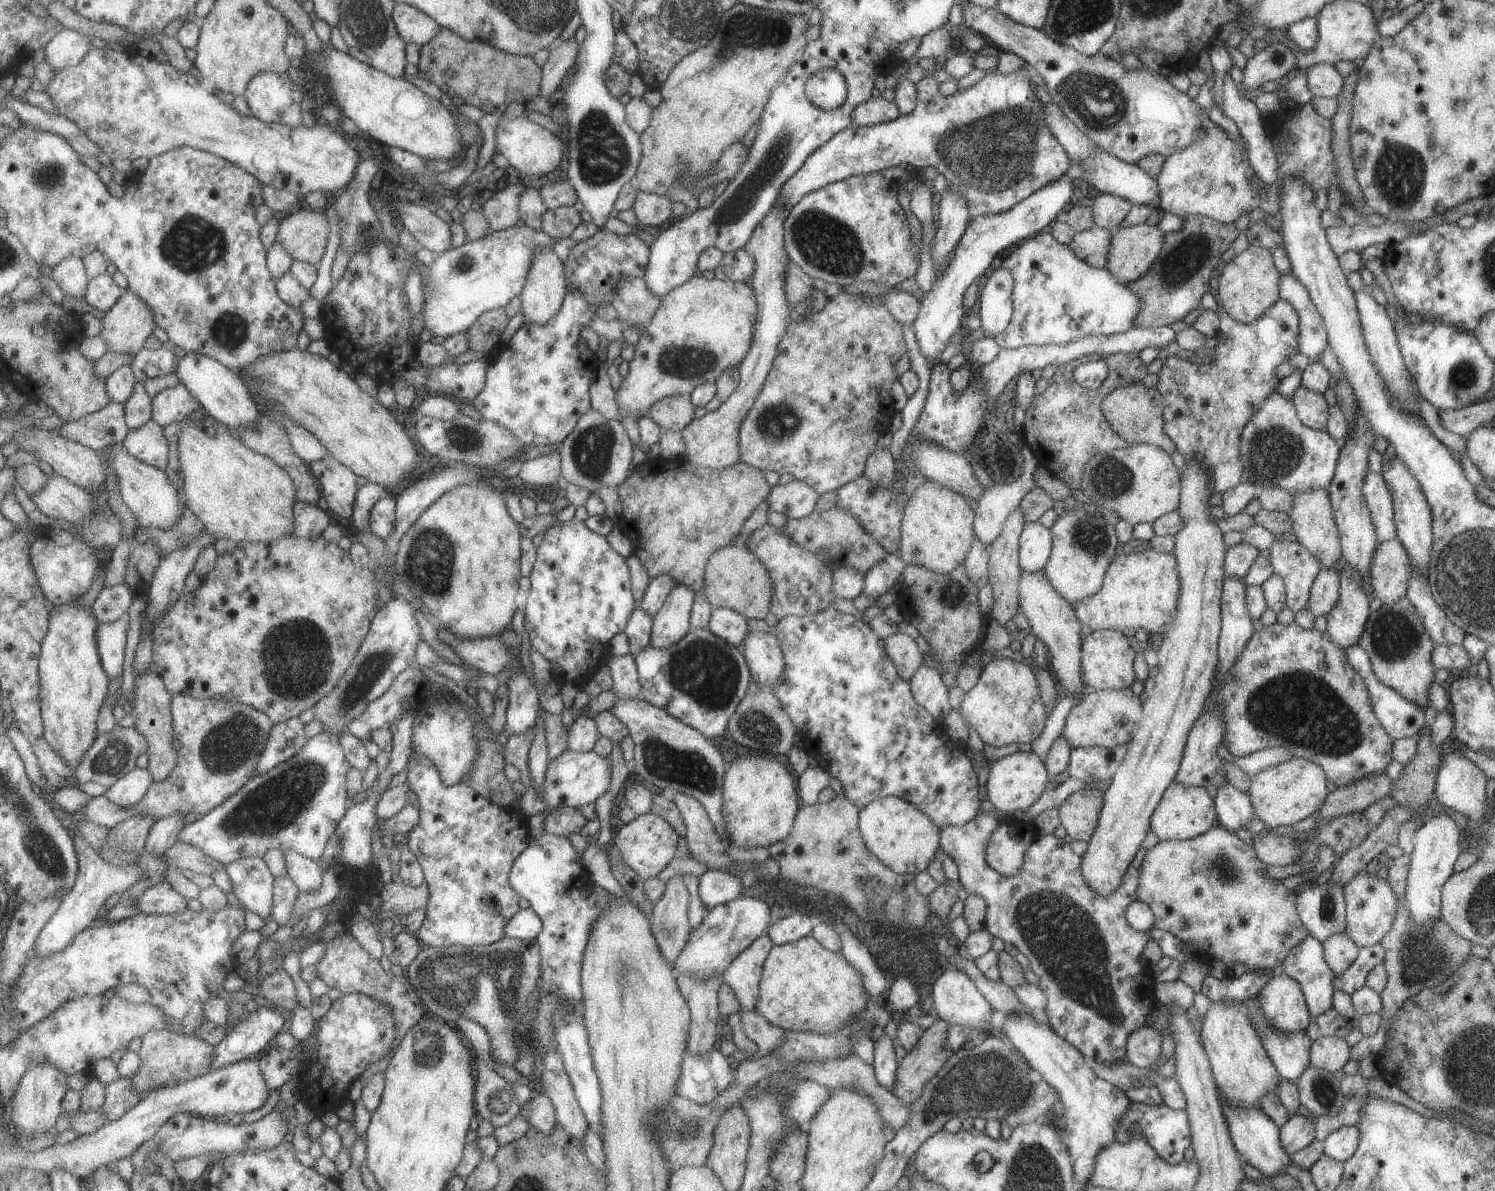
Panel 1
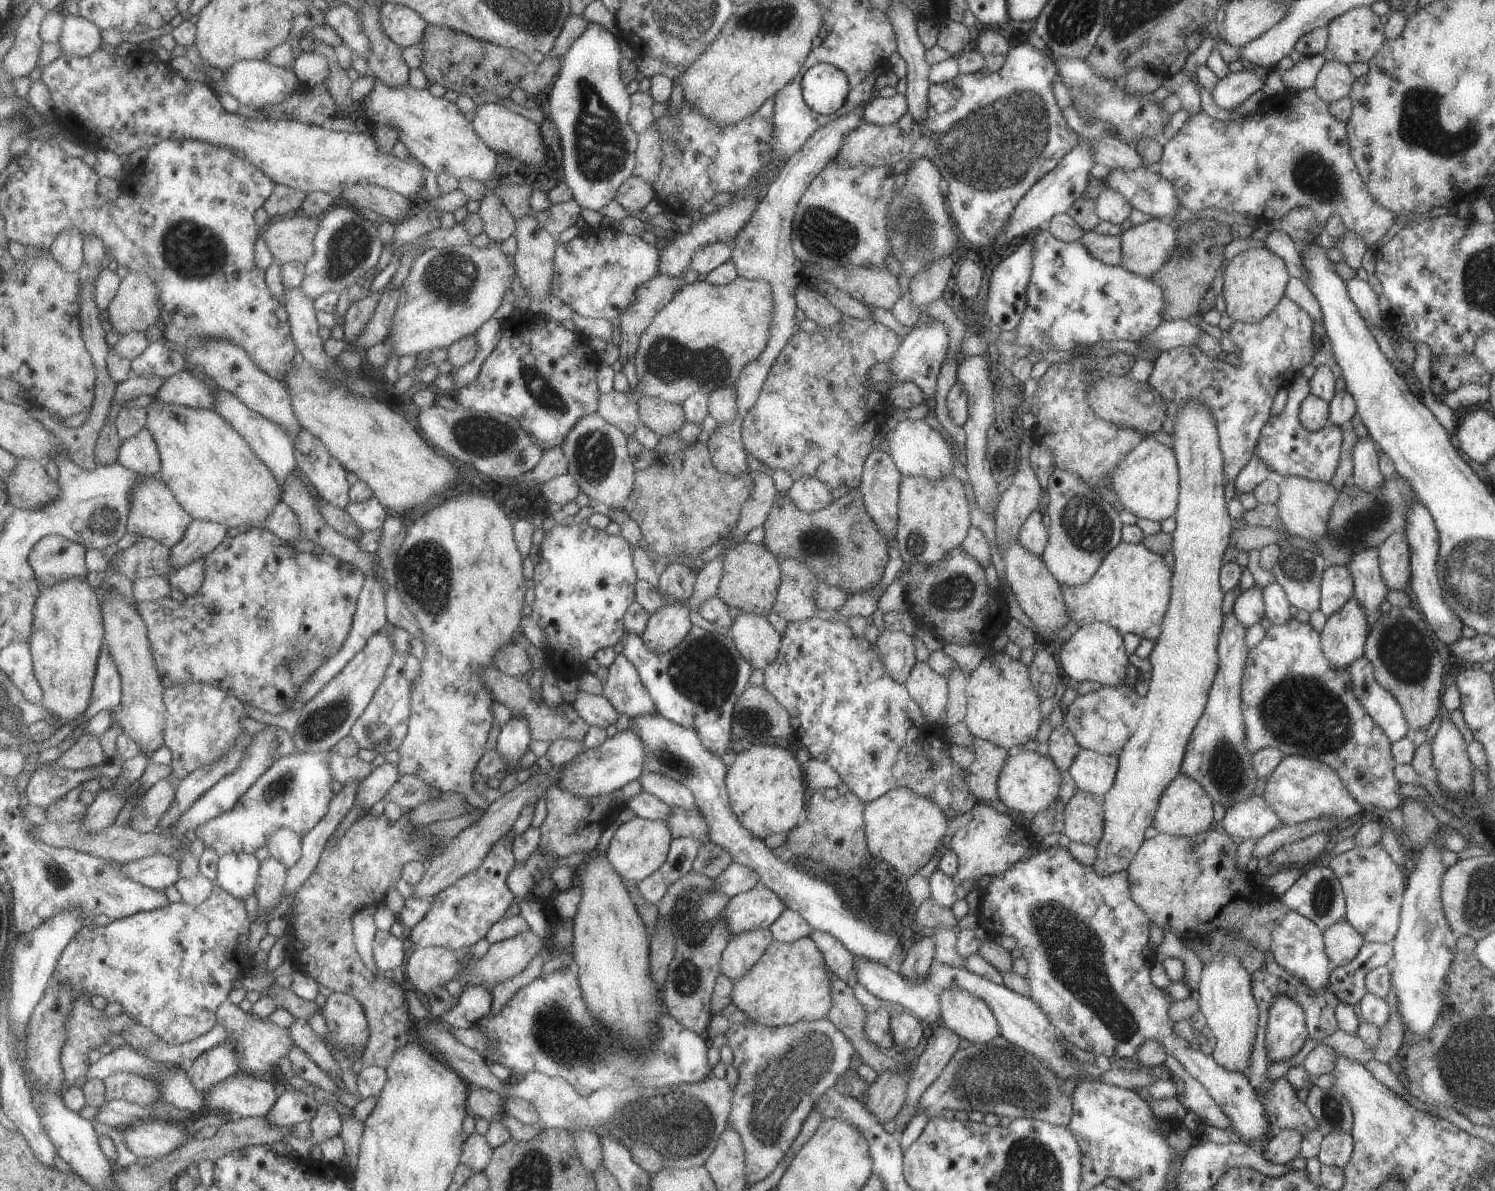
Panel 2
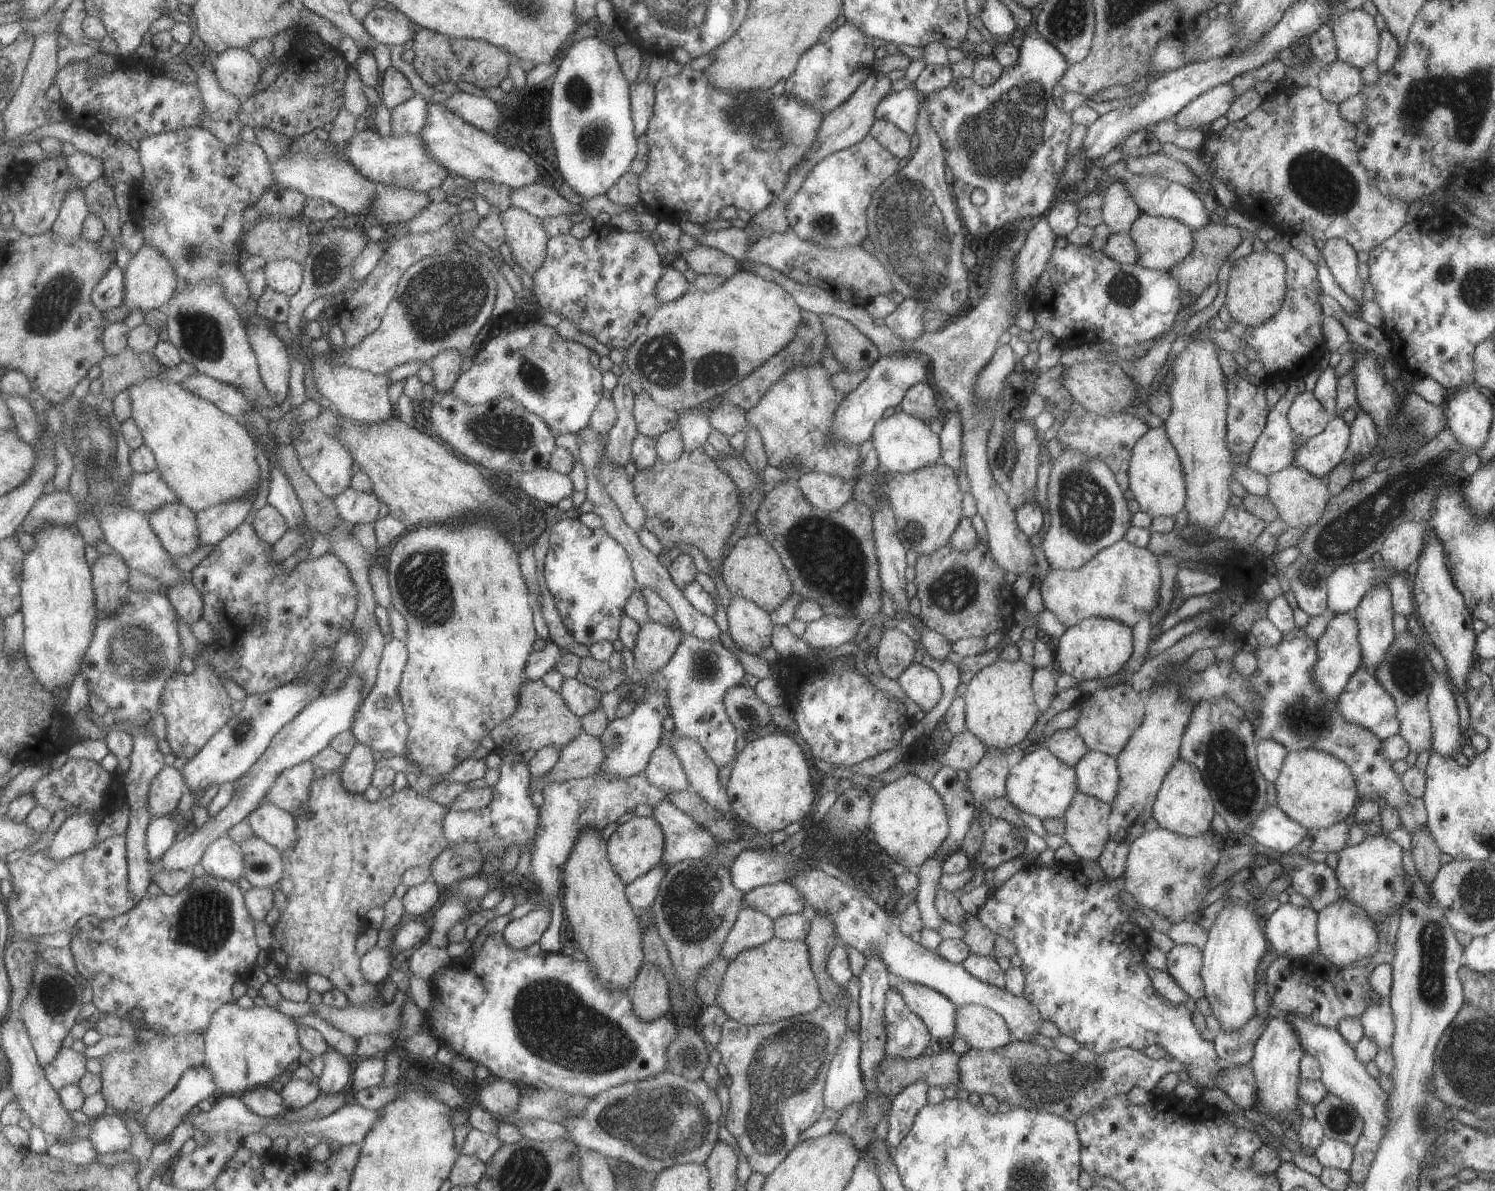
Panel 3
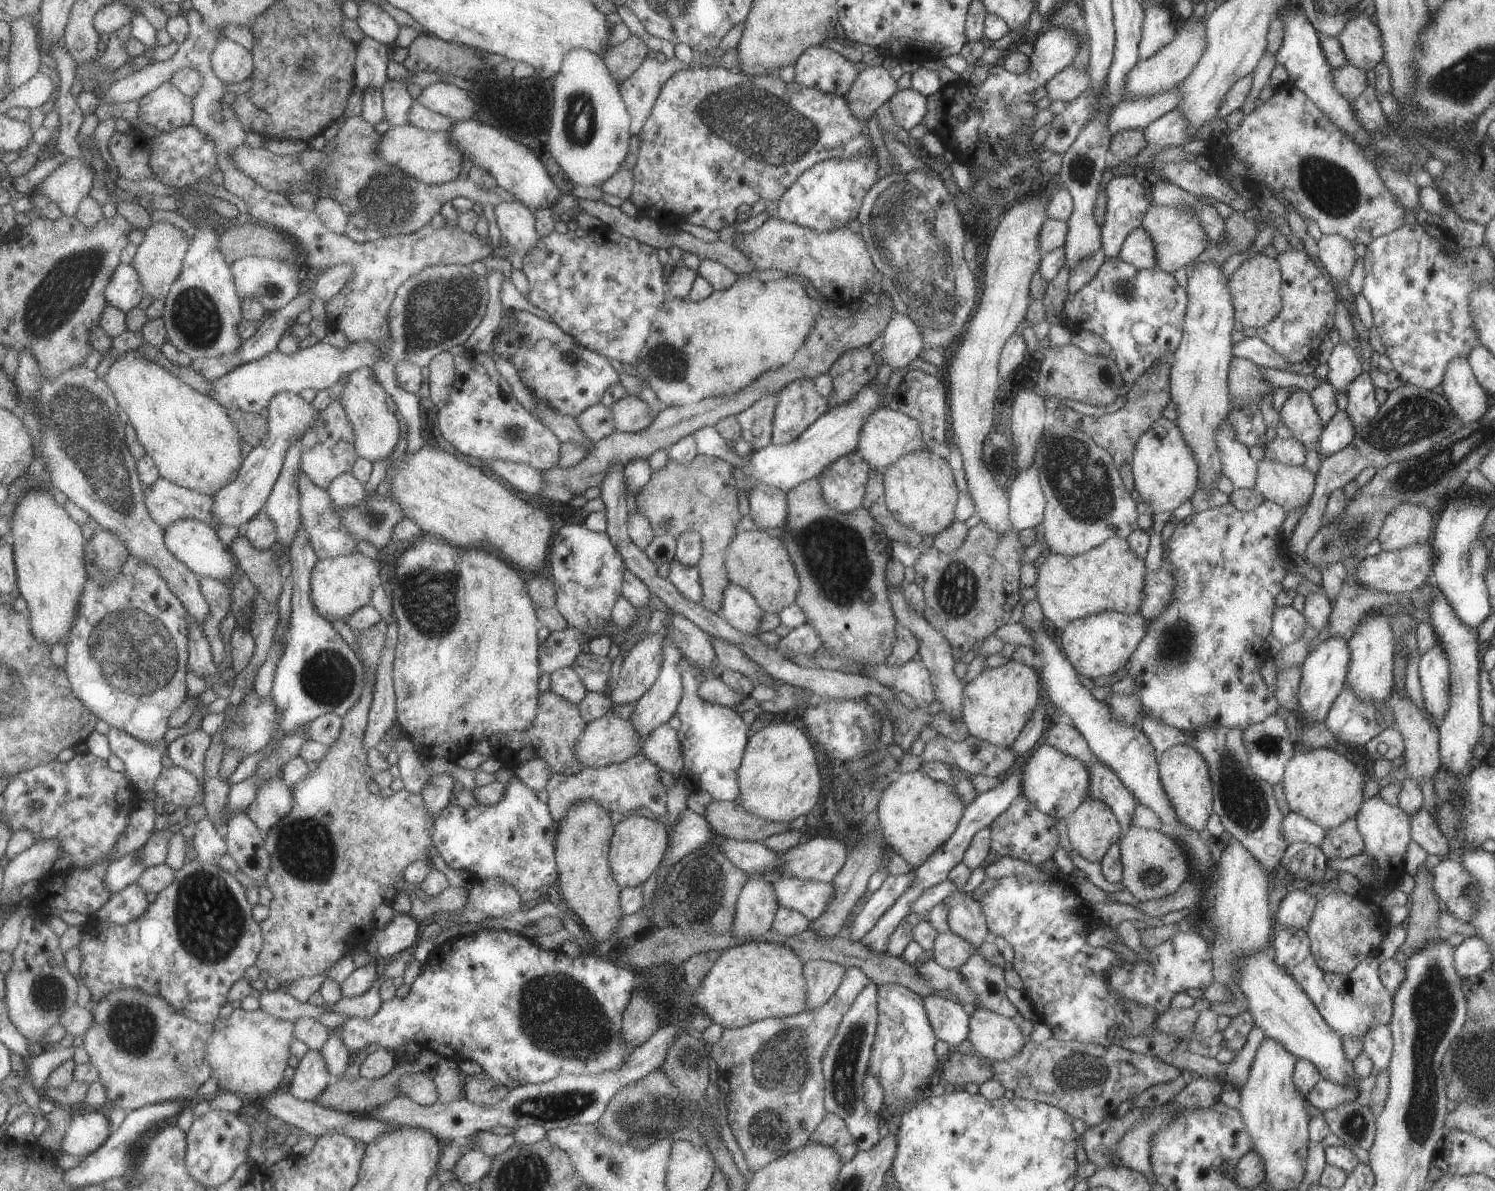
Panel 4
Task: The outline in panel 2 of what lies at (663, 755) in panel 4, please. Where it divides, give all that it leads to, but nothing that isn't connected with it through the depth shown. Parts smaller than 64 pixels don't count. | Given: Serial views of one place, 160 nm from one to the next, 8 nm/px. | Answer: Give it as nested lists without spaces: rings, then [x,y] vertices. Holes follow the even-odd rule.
[[[643,770],[638,780],[643,792],[656,796],[667,806],[688,810],[696,808],[692,792],[670,778]]]

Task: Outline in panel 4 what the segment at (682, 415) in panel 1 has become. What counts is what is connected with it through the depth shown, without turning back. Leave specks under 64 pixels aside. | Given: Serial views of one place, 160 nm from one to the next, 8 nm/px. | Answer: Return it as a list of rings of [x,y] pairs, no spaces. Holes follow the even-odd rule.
[[[631,394],[616,400],[610,409],[617,431],[636,433],[645,430],[654,419],[649,405],[643,402],[643,399]]]

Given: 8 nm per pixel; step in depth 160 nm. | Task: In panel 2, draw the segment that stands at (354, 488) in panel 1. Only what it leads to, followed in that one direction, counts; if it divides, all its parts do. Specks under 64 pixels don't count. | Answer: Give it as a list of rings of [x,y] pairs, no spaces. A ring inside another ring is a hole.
[[[303,429],[300,440],[296,444],[298,470],[304,475],[307,482],[316,491],[316,494],[331,503],[333,506],[346,509],[350,505],[350,490],[352,489],[347,478],[347,469],[333,456],[325,443],[310,430]]]

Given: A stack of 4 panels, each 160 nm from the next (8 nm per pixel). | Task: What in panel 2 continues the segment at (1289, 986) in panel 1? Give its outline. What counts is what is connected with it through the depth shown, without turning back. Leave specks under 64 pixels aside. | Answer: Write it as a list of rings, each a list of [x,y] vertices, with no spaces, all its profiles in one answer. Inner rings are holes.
[[[1276,994],[1268,1008],[1264,1036],[1269,1063],[1286,1061],[1297,1054],[1307,1037],[1301,1005],[1289,995]]]

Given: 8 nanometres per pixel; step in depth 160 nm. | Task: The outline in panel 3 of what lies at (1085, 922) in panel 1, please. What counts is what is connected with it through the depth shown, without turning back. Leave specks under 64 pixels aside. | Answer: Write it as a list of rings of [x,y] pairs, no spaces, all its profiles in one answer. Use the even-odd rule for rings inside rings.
[[[1055,862],[1053,866],[1035,865],[1029,863],[1022,869],[1015,872],[1010,878],[1007,878],[998,888],[991,888],[989,896],[985,900],[985,904],[980,906],[976,912],[976,917],[986,926],[995,936],[1004,936],[1007,940],[1011,940],[1015,944],[1016,954],[1021,959],[1019,968],[1024,974],[1024,989],[1022,995],[1029,999],[1038,1010],[1043,1021],[1049,1020],[1053,1022],[1061,1034],[1070,1036],[1073,1040],[1086,1049],[1092,1050],[1095,1054],[1103,1054],[1121,1047],[1129,1047],[1136,1051],[1142,1051],[1146,1046],[1159,1045],[1163,1048],[1163,1053],[1169,1054],[1177,1062],[1184,1066],[1189,1081],[1192,1082],[1200,1091],[1211,1090],[1217,1088],[1217,1075],[1223,1070],[1224,1064],[1216,1055],[1214,1046],[1211,1041],[1204,1041],[1199,1032],[1195,1030],[1192,1020],[1196,1017],[1190,1013],[1184,1003],[1175,998],[1175,1001],[1169,1002],[1153,992],[1153,987],[1149,977],[1146,975],[1145,963],[1143,955],[1145,951],[1152,946],[1151,935],[1141,929],[1138,925],[1133,924],[1126,913],[1127,905],[1123,904],[1119,899],[1119,892],[1124,888],[1124,878],[1118,876],[1115,878],[1103,877],[1101,880],[1090,880],[1083,874],[1078,865],[1067,865],[1061,862]]]

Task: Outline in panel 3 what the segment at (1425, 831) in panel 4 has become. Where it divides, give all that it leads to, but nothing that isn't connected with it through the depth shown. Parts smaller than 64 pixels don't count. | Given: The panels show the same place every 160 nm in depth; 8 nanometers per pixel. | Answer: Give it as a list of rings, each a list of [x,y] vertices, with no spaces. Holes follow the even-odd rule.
[[[1293,627],[1289,632],[1282,634],[1279,642],[1271,647],[1257,645],[1253,650],[1253,654],[1256,658],[1256,669],[1247,678],[1252,691],[1252,701],[1259,712],[1252,720],[1255,739],[1275,741],[1284,746],[1287,752],[1311,749],[1334,756],[1349,767],[1350,773],[1356,782],[1360,801],[1365,798],[1377,798],[1381,804],[1394,808],[1401,826],[1407,832],[1411,832],[1415,827],[1422,827],[1427,824],[1423,799],[1411,796],[1404,789],[1400,777],[1391,769],[1392,761],[1382,754],[1382,741],[1365,727],[1347,722],[1341,716],[1336,698],[1324,698],[1324,692],[1318,687],[1312,675],[1317,660],[1316,642],[1311,640],[1301,627]]]

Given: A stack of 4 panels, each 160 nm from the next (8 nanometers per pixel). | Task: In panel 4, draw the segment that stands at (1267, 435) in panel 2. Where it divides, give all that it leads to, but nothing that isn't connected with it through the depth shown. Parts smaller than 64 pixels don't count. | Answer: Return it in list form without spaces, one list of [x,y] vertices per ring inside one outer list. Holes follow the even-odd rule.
[[[1337,411],[1323,426],[1315,444],[1317,454],[1325,458],[1343,450],[1354,435],[1353,425],[1345,411]]]

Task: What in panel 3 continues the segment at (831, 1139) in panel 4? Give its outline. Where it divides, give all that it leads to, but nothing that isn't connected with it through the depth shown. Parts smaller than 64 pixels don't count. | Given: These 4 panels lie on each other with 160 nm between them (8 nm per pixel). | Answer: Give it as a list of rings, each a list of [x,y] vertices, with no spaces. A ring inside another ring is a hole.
[[[877,1090],[877,1093],[866,1094],[864,1101],[849,1103],[840,1113],[833,1130],[844,1134],[853,1141],[856,1149],[863,1152],[865,1146],[872,1139],[875,1126],[888,1113],[892,1101],[886,1094]]]

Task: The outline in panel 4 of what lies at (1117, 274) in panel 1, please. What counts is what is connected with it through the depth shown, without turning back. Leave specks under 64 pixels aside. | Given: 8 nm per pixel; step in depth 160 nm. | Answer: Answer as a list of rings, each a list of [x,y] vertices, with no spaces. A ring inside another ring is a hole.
[[[1150,204],[1142,218],[1141,227],[1151,237],[1157,268],[1168,273],[1187,268],[1204,251],[1209,242],[1194,214],[1181,209],[1176,210],[1173,206],[1158,207]]]

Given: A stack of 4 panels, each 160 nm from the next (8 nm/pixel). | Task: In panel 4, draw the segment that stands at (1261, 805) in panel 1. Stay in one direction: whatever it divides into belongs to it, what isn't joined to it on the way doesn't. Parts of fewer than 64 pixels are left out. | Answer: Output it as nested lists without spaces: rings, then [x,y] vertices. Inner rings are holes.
[[[1315,748],[1296,751],[1286,763],[1281,784],[1290,813],[1299,814],[1323,831],[1354,818],[1363,803],[1363,788],[1368,776],[1333,749]]]

